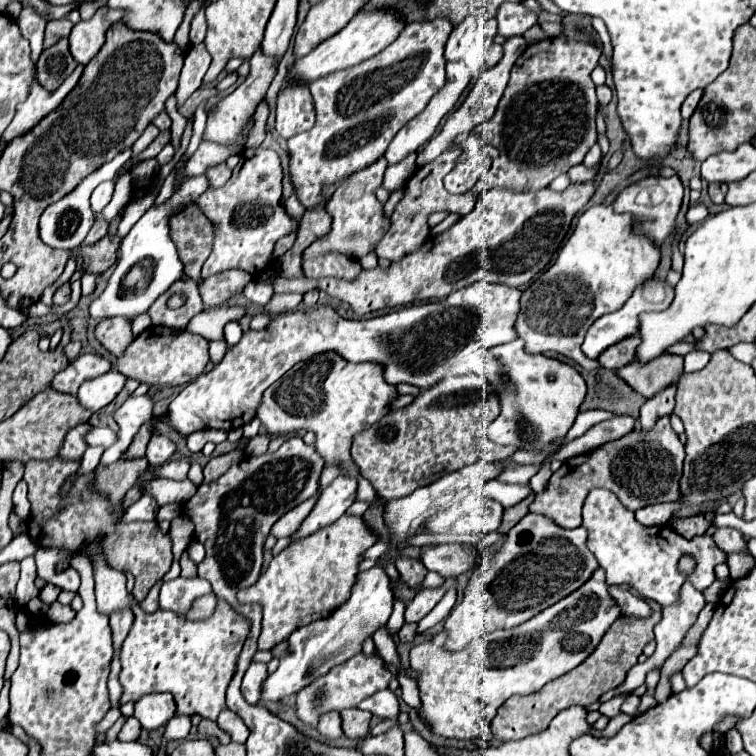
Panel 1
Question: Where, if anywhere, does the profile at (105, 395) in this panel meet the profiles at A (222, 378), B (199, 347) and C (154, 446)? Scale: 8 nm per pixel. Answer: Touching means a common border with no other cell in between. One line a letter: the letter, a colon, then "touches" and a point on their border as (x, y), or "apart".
A: apart
B: touches (121, 373)
C: apart

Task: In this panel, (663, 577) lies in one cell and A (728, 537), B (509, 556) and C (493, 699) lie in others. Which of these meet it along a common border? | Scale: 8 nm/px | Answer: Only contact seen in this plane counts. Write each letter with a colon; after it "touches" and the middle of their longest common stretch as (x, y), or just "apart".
A: touches (718, 545)
B: touches (587, 547)
C: touches (605, 579)

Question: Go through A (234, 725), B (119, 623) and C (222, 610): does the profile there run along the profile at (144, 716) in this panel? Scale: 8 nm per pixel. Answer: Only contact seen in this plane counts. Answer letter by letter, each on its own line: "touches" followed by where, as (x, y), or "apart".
A: apart
B: apart
C: touches (162, 692)

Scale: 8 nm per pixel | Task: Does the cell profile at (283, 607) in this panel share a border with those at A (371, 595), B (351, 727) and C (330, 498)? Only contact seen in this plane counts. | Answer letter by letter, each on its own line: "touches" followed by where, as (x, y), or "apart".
A: touches (330, 612)
B: apart
C: touches (318, 530)

